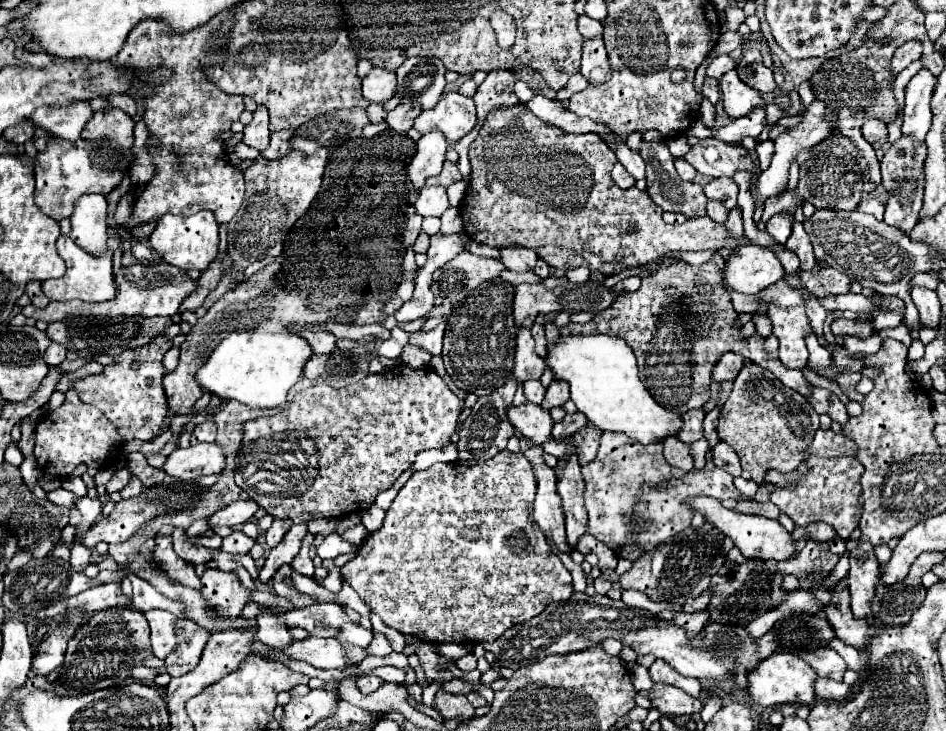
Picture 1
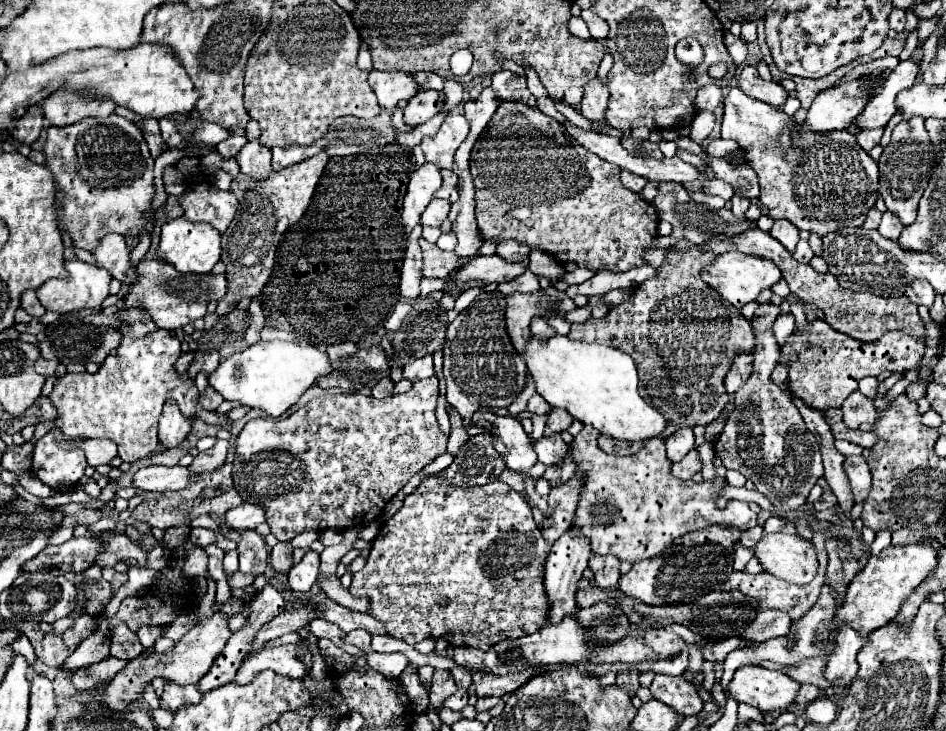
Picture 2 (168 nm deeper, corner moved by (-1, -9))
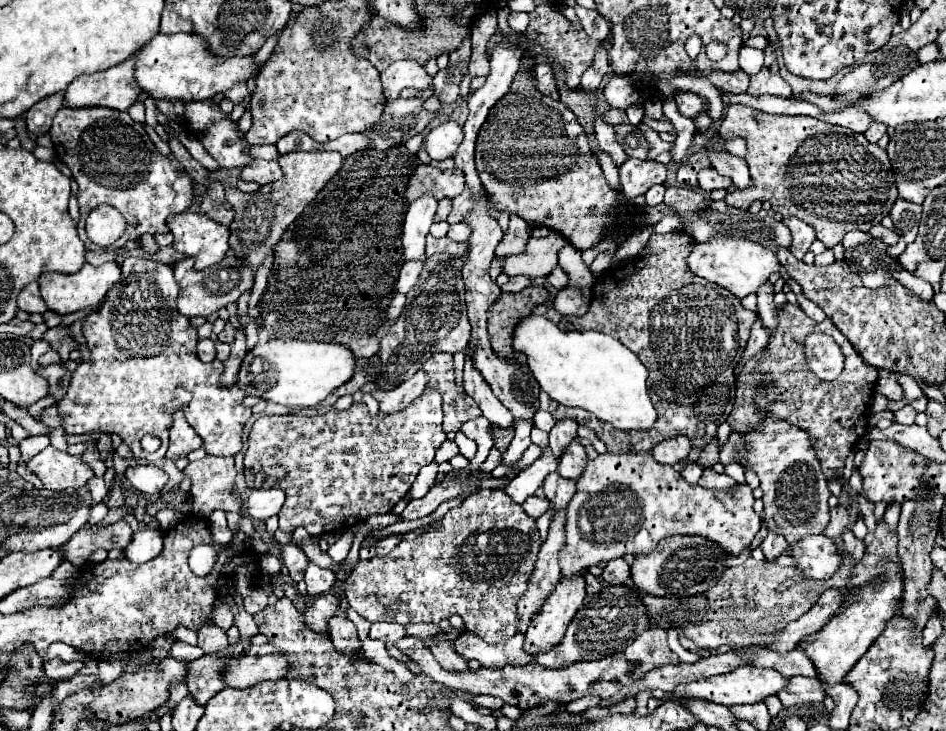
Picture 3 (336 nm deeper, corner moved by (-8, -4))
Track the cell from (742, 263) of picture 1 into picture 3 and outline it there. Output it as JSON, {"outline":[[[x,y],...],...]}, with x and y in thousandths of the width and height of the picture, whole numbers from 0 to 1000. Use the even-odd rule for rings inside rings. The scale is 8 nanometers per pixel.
{"outline":[[[754,324],[747,332],[737,332],[726,360],[735,376],[766,393],[781,409],[790,406],[792,401],[800,401],[802,393],[811,387],[815,373],[826,371],[826,360],[815,341],[790,327],[768,327],[768,324]]]}

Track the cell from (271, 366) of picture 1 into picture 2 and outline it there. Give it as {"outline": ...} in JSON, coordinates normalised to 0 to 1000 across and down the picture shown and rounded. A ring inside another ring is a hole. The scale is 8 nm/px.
{"outline":[[[273,468],[258,482],[249,482],[235,492],[230,506],[222,512],[222,528],[237,542],[237,547],[249,547],[264,558],[275,558],[288,572],[296,572],[317,542],[334,525],[336,517],[351,509],[349,490],[342,479],[332,473],[317,473],[313,468]]]}

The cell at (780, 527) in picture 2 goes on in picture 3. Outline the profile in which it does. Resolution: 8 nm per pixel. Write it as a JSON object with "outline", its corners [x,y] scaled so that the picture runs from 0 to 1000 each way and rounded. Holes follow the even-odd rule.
{"outline":[[[813,726],[813,732],[804,743],[804,751],[807,751],[807,756],[809,756],[811,765],[817,765],[817,762],[826,759],[830,754],[830,748],[832,748],[830,735],[828,732],[821,732],[819,726]]]}

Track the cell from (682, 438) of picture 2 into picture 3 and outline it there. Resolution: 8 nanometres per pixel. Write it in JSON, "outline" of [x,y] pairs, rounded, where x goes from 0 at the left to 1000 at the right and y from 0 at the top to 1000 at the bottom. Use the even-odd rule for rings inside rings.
{"outline":[[[716,595],[711,601],[705,601],[705,603],[699,603],[697,609],[692,609],[688,614],[688,622],[697,633],[714,636],[716,631],[724,628],[728,622],[728,617],[730,617],[730,601],[724,595]]]}

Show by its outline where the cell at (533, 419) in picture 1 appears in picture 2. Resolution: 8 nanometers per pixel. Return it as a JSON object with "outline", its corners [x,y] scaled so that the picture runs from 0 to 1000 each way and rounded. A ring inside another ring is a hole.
{"outline":[[[584,594],[581,599],[573,602],[562,602],[564,618],[569,621],[569,632],[575,637],[588,637],[594,635],[596,627],[600,624],[600,607],[594,602],[592,594]]]}

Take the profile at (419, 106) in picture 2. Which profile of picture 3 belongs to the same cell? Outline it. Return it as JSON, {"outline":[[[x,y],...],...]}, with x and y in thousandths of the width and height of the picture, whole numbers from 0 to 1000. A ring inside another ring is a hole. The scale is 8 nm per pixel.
{"outline":[[[466,94],[460,105],[458,105],[458,130],[464,135],[466,144],[475,144],[481,141],[485,133],[485,114],[487,114],[487,103],[483,94]]]}

